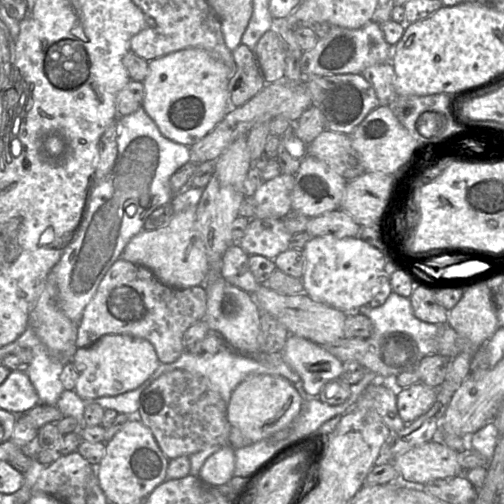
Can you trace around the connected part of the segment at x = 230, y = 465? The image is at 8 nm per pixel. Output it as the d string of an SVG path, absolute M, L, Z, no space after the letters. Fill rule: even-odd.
M224 445L206 459L198 477L208 485L219 487L234 476L234 470L235 449Z

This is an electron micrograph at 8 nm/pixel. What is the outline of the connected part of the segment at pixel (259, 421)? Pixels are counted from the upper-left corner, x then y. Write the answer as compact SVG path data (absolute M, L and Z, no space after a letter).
M254 374L243 380L233 391L227 405L227 419L247 440L259 442L290 426L301 412L303 398L285 377L273 374Z

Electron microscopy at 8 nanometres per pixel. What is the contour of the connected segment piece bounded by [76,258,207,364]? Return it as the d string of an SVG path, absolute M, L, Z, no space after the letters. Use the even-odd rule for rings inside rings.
M119 258L83 311L76 346L89 347L104 335L128 335L149 341L160 363L172 363L185 351L182 340L187 329L204 319L206 301L204 286L172 288L160 282L148 268Z

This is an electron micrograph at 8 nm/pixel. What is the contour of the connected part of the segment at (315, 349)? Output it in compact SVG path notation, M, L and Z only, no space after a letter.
M290 335L280 351L282 359L300 377L308 396L317 396L329 381L341 377L343 362L324 347Z

